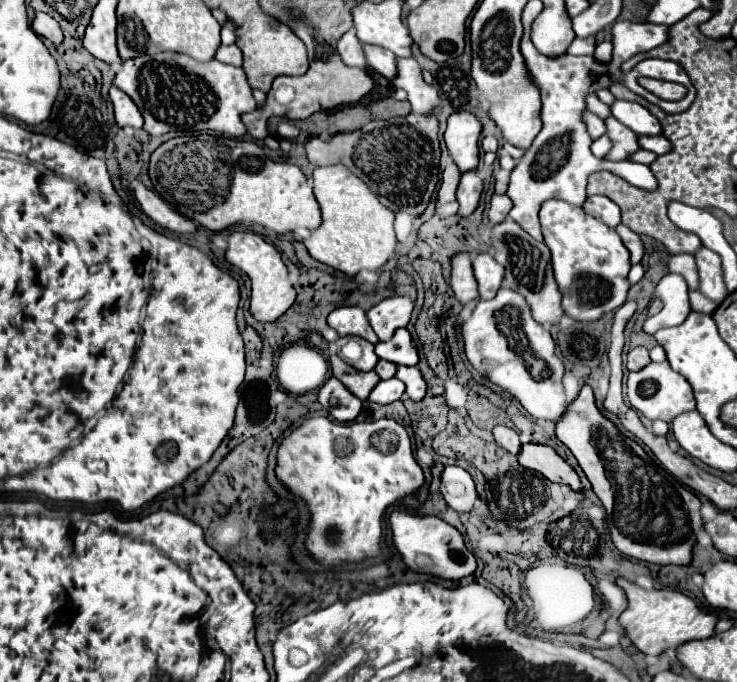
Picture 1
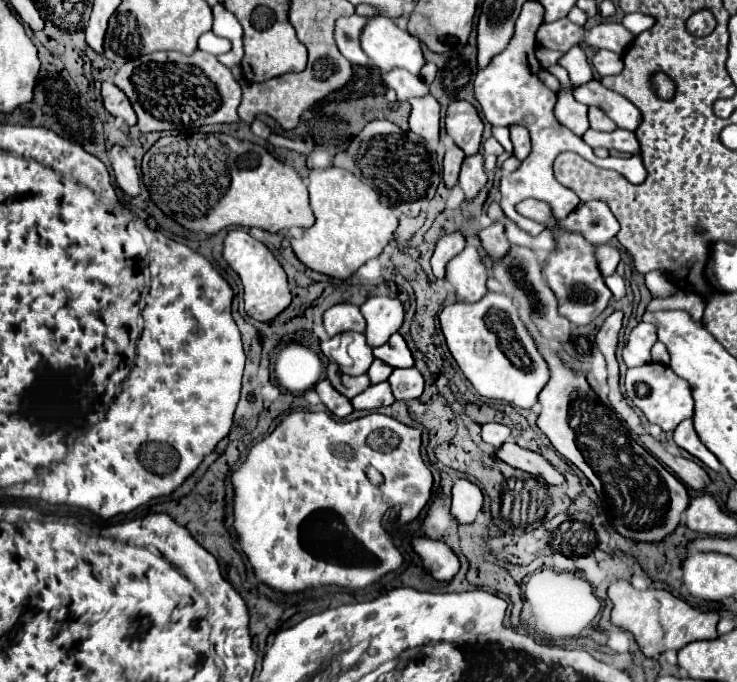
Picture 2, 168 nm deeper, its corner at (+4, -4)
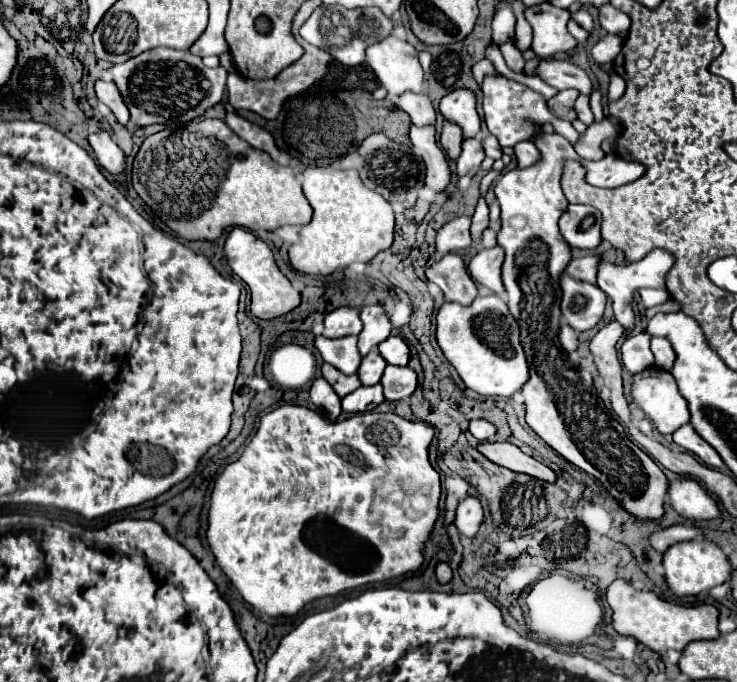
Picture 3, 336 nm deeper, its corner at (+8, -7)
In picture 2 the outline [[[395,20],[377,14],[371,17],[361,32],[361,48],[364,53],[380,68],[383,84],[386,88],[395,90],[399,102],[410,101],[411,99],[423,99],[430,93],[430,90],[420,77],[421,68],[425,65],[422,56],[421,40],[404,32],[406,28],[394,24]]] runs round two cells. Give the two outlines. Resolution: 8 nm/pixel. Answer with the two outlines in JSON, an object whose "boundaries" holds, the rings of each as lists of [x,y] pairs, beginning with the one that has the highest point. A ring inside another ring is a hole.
{"boundaries":[[[[379,14],[376,17],[371,17],[364,27],[364,31],[361,32],[361,48],[368,58],[380,68],[382,74],[399,68],[411,72],[413,76],[420,77],[421,68],[426,62],[422,56],[421,40],[404,32],[406,28],[400,24],[396,26],[394,21],[390,17]]],[[[393,69],[391,72],[383,73],[381,77],[386,88],[395,90],[399,102],[410,101],[411,99],[423,99],[423,96],[430,93],[422,77],[413,76],[411,72],[403,69]]]]}

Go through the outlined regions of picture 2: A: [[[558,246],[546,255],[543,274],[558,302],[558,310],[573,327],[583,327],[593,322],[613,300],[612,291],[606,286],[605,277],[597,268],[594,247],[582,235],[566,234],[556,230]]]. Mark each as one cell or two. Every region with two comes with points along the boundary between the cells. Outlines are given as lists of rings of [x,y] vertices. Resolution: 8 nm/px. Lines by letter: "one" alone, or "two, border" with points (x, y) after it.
A: one

